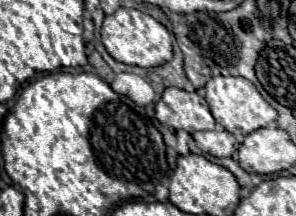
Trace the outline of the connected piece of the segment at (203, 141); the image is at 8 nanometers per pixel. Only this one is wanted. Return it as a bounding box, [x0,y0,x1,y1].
[192,129,240,157]

